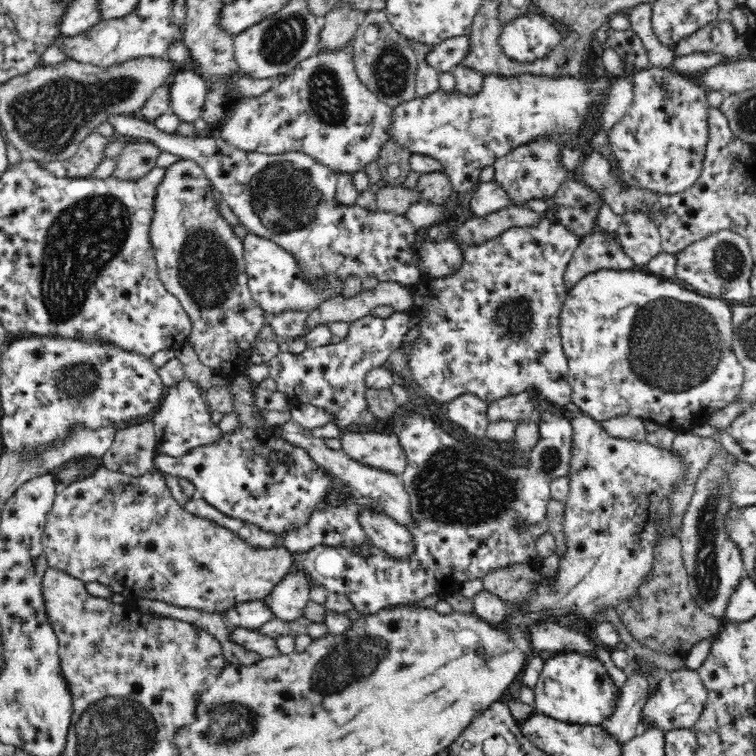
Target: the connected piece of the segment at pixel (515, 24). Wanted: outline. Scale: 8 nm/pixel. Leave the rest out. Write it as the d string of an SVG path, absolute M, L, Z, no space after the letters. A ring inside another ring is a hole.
M529 7L528 12L503 26L498 42L511 61L531 63L546 58L561 40L552 23Z

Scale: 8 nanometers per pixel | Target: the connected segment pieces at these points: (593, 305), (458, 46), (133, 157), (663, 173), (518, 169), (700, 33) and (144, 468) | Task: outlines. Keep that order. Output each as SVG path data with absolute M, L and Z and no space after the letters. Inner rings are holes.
M597 270L581 278L568 292L560 314L560 333L563 352L567 356L569 384L572 389L571 402L584 413L598 421L608 420L618 415L629 415L650 420L658 425L676 428L679 432L692 430L696 425L707 421L708 417L720 409L726 408L744 384L745 373L737 355L733 352L733 328L731 304L710 298L706 295L686 290L680 284L666 282L657 275L630 272L630 270Z
M469 35L444 39L426 56L428 64L440 72L449 72L469 53Z
M150 141L128 143L120 156L117 156L117 167L113 175L126 179L142 178L157 167L156 161L160 153L161 150Z
M650 66L646 70L638 70L638 72L630 72L627 68L622 68L618 76L624 77L632 83L632 93L634 93L630 109L624 113L620 122L617 122L608 133L623 180L630 187L663 195L684 192L697 181L700 172L702 172L704 146L708 140L707 92L673 68Z
M532 141L528 145L513 148L508 154L493 162L494 178L492 181L500 185L510 199L510 206L527 207L527 202L546 200L556 194L568 176L560 161L560 147L552 141Z
M719 18L698 28L694 34L688 34L677 42L674 50L678 56L694 52L717 52L735 59L744 55L751 58L753 48L748 46L745 37L738 36L728 19Z
M152 421L117 429L116 438L111 448L101 456L101 464L108 470L118 471L122 477L134 478L142 476L152 470L155 466L157 455L157 443L155 426Z

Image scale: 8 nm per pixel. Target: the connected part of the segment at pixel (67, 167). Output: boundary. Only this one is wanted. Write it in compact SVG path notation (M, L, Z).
M92 133L83 138L74 156L63 161L39 163L58 178L92 177L97 166L106 158L106 147L114 141L114 134L104 137L100 133Z

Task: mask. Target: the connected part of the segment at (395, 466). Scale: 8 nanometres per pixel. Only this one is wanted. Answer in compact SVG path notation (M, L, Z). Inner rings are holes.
M375 431L341 433L341 450L355 461L374 469L401 475L406 468L406 454L394 433Z

